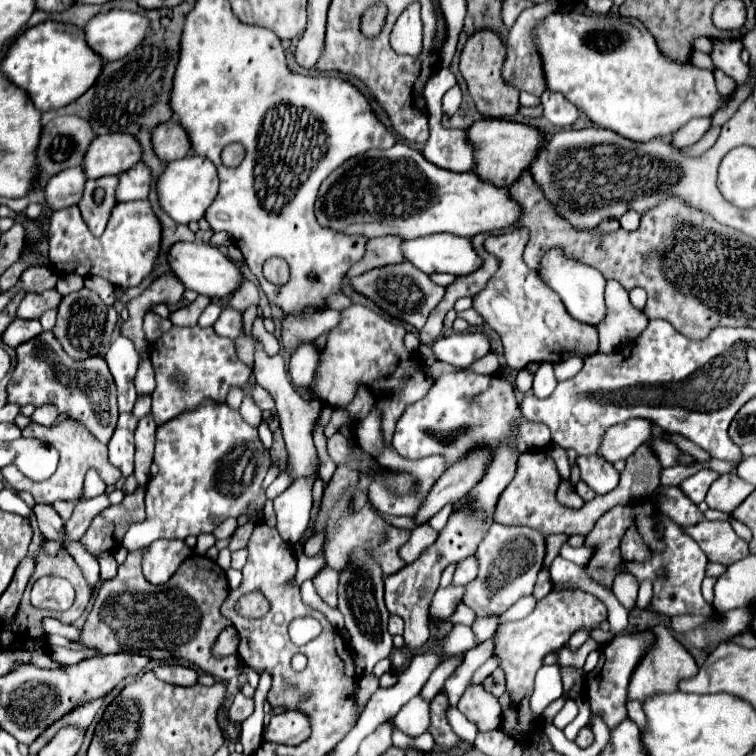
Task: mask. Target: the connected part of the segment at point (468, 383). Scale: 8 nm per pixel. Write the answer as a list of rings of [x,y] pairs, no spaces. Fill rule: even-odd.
[[[461,370],[457,374],[441,376],[423,400],[405,408],[393,434],[393,446],[405,458],[443,454],[449,468],[469,448],[483,444],[495,448],[501,440],[509,438],[509,422],[517,418],[521,420],[521,430],[517,436],[517,448],[521,454],[551,444],[549,428],[545,424],[531,424],[521,416],[513,384],[509,384],[503,376],[483,376]]]

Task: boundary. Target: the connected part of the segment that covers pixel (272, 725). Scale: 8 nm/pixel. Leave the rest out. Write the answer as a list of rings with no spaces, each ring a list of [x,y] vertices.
[[[287,710],[283,714],[275,714],[265,728],[265,740],[279,742],[279,744],[301,744],[307,740],[311,728],[309,718],[305,712],[299,710]]]

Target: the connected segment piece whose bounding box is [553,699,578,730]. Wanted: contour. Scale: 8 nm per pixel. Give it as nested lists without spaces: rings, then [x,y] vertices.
[[[567,700],[563,708],[561,708],[561,712],[555,716],[555,720],[553,720],[553,724],[559,728],[559,730],[563,730],[569,722],[573,722],[575,720],[575,716],[578,714],[578,706],[574,700]]]

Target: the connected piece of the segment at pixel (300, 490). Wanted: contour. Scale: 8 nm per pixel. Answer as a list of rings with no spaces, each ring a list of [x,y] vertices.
[[[295,480],[275,498],[277,530],[287,544],[297,544],[307,528],[313,508],[313,482],[315,480]]]

